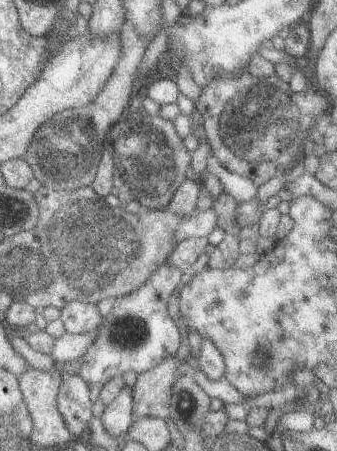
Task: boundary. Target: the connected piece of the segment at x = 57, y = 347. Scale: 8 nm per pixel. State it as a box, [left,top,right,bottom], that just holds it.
[48,329,97,361]

